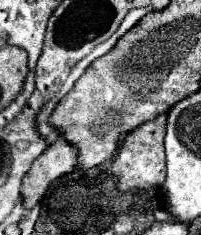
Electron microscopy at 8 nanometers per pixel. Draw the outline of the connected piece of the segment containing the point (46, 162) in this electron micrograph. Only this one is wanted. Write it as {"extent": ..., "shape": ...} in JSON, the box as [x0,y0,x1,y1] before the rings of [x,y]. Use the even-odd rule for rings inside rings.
{"extent":[21,136,79,208],"shape":[[[59,136],[47,148],[47,152],[43,152],[35,160],[31,170],[23,178],[23,186],[21,186],[23,204],[33,208],[43,198],[49,184],[55,178],[71,172],[75,168],[75,162],[79,162],[79,148],[75,144],[69,144],[67,138]]]}

